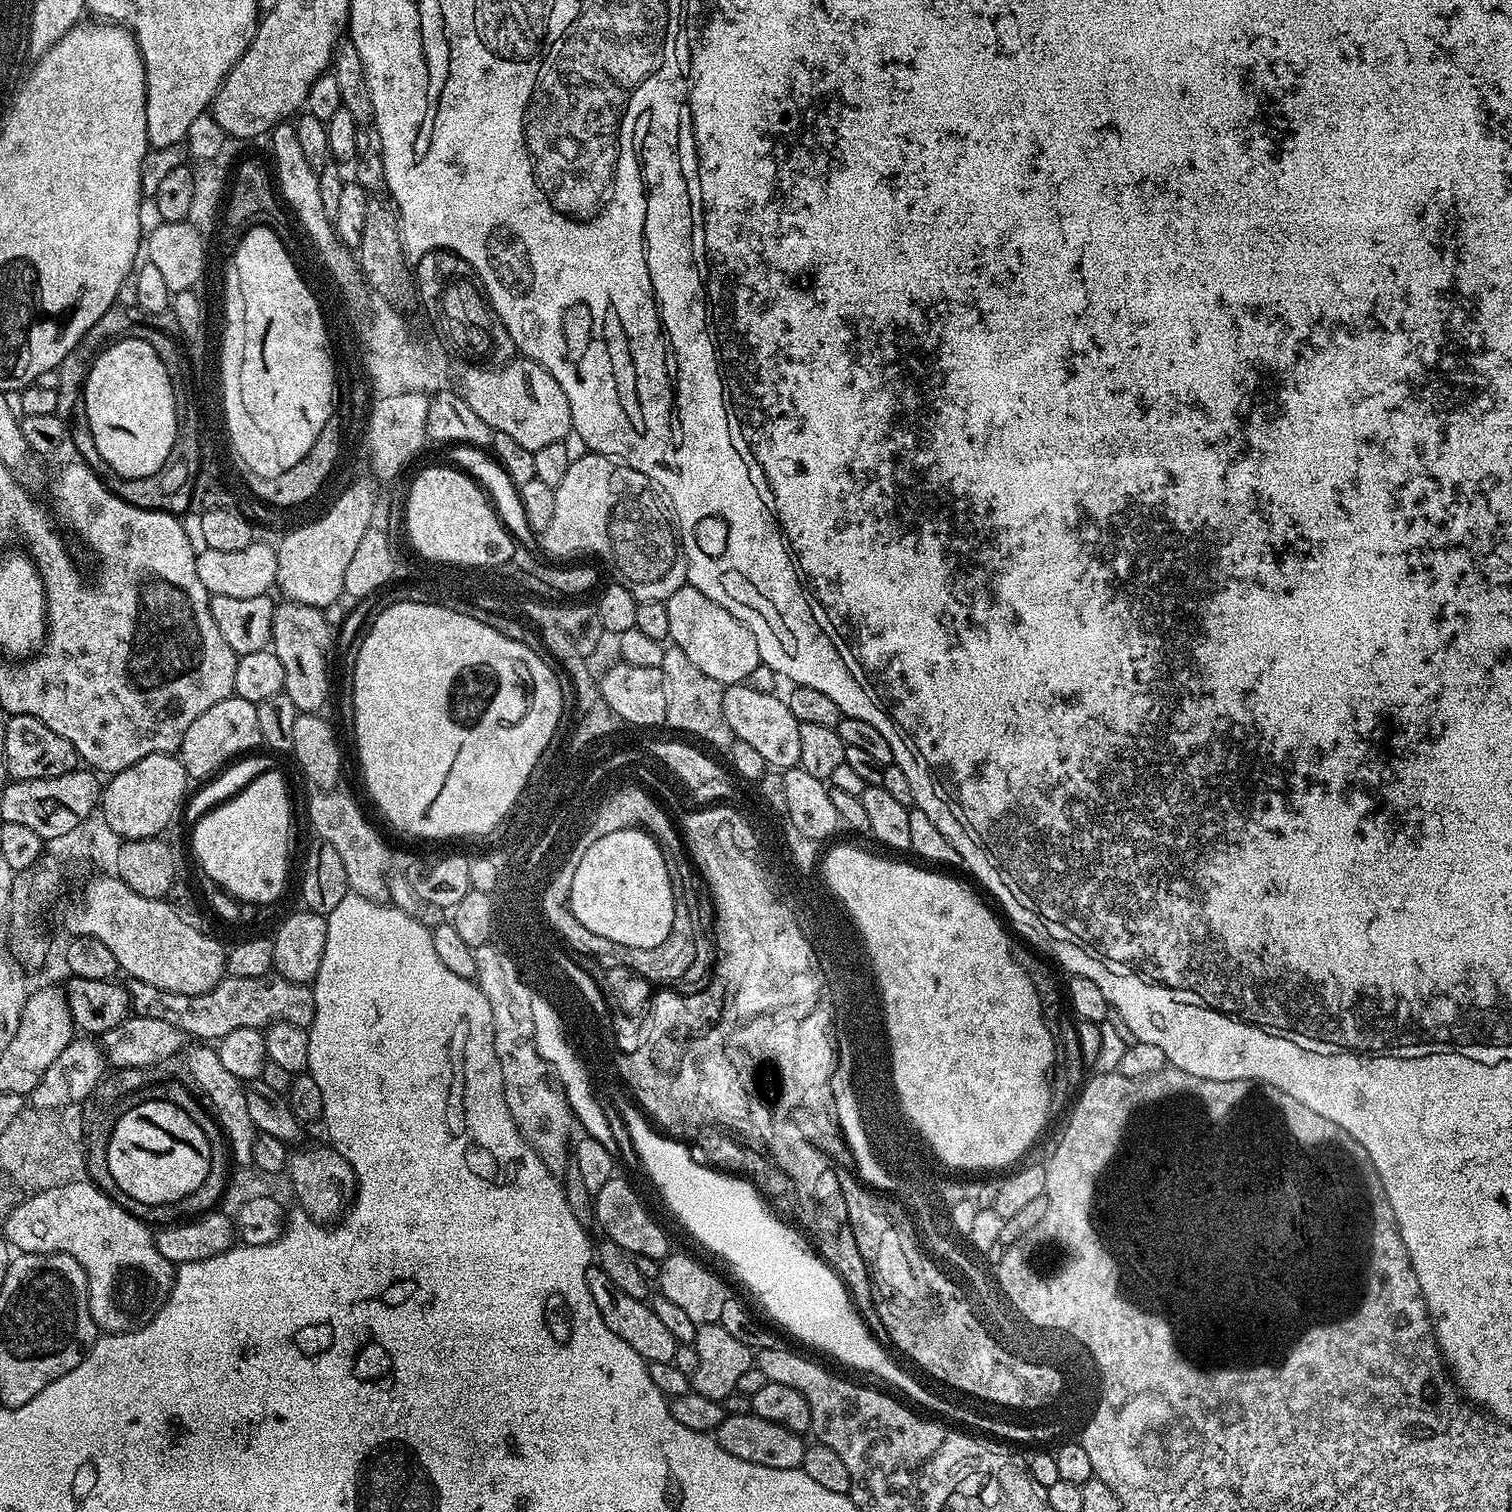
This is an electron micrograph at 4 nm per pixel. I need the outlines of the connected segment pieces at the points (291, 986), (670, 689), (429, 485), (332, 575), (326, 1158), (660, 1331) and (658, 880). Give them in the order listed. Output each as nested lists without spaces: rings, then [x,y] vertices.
[[[279,974],[258,978],[234,978],[225,975],[208,992],[212,995],[212,1042],[218,1042],[233,1030],[243,1028],[267,1029],[278,1021],[290,1022],[299,1028],[307,1028],[314,1018],[314,994],[307,984],[290,982]]]
[[[675,646],[665,647],[659,667],[666,686],[667,727],[672,727],[676,734],[689,732],[690,735],[705,740],[712,748],[731,749],[734,737],[722,710],[725,685],[709,678],[707,674],[702,674],[702,670],[698,670],[698,666],[694,666],[694,662],[690,662],[690,658],[686,658],[686,654],[682,654],[682,650]]]
[[[447,467],[422,469],[406,490],[412,502],[408,507],[412,538],[418,542],[420,552],[438,554],[442,560],[501,561],[511,547],[508,536],[501,533],[500,525],[486,511],[482,498],[485,490],[467,472]]]
[[[356,478],[324,522],[294,534],[284,544],[277,560],[275,585],[282,590],[282,596],[321,610],[328,609],[340,596],[343,597],[346,569],[364,534],[373,525],[375,508],[375,484],[368,478]]]
[[[325,1145],[291,1151],[286,1174],[293,1184],[294,1197],[299,1209],[307,1213],[312,1220],[328,1224],[347,1209],[351,1194],[357,1187],[353,1167],[344,1154],[331,1145]]]
[[[598,1266],[588,1269],[588,1289],[606,1326],[610,1326],[610,1330],[618,1334],[618,1338],[630,1345],[644,1361],[648,1364],[675,1361],[677,1342],[674,1334],[670,1334],[670,1330],[666,1330],[666,1326],[658,1319],[658,1314],[654,1314],[651,1303],[630,1298],[630,1294],[614,1286],[614,1282],[610,1282],[610,1278],[606,1278]]]
[[[643,827],[624,828],[606,834],[606,838],[598,838],[590,850],[582,857],[578,871],[574,874],[573,886],[570,887],[569,903],[575,918],[583,926],[610,938],[613,942],[624,946],[654,947],[666,940],[673,925],[674,910],[678,900],[672,893],[672,876],[669,861],[664,848],[657,843],[656,838]]]

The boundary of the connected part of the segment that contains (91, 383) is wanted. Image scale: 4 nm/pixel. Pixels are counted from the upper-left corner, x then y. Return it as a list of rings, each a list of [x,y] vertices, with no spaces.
[[[132,336],[113,339],[91,361],[88,376],[83,382],[82,403],[94,434],[94,446],[98,446],[98,454],[102,454],[107,464],[116,464],[120,472],[135,476],[153,472],[156,464],[161,464],[176,428],[175,390],[166,366],[162,366],[162,358],[158,358],[151,344]]]

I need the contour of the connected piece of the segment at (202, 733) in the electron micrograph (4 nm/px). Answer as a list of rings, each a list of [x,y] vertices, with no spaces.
[[[235,694],[226,697],[215,706],[210,706],[203,714],[194,718],[190,730],[182,738],[178,755],[186,770],[189,781],[204,780],[224,768],[235,756],[243,752],[252,752],[263,745],[262,729],[258,726],[258,710],[256,705],[246,702],[246,698]]]

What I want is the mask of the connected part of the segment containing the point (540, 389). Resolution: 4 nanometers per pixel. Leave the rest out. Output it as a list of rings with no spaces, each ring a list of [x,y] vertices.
[[[513,358],[509,364],[502,368],[493,368],[491,366],[481,366],[471,362],[461,363],[461,368],[456,368],[452,372],[451,391],[456,392],[490,426],[493,432],[510,434],[510,438],[526,446],[526,450],[536,452],[542,446],[549,446],[550,443],[567,441],[572,432],[572,419],[570,418],[570,402],[566,402],[566,394],[562,394],[562,386],[554,382],[554,378],[547,372],[541,364],[534,363],[527,358]]]

